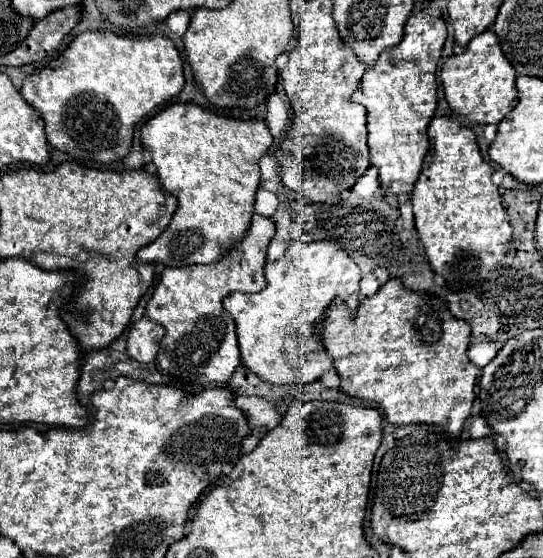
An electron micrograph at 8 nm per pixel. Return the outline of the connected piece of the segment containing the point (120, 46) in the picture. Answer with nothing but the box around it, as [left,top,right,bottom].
[22,30,184,164]

